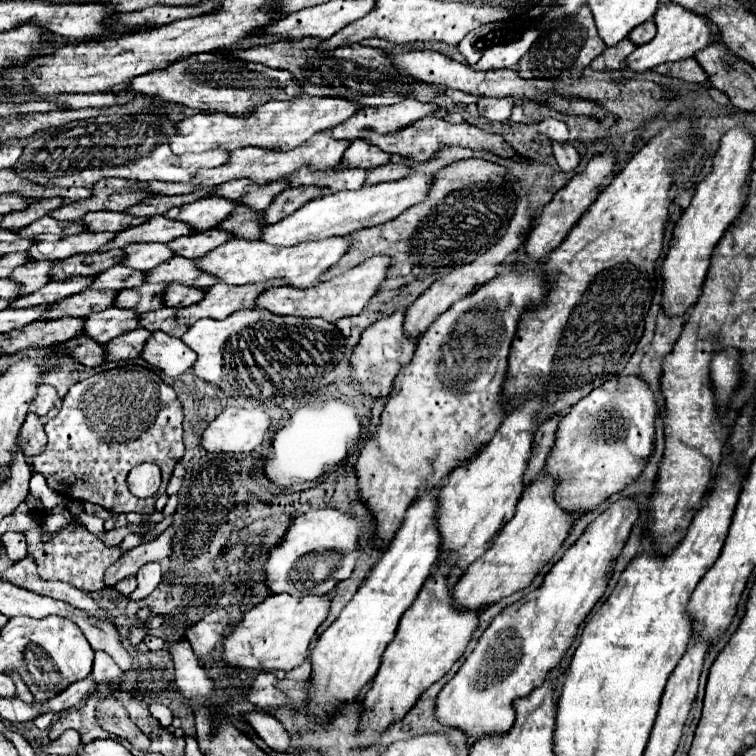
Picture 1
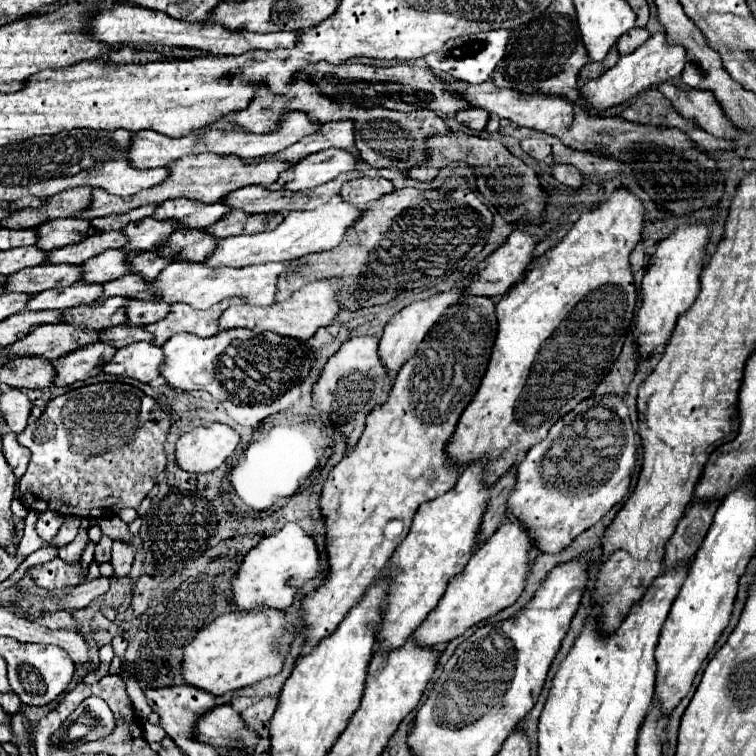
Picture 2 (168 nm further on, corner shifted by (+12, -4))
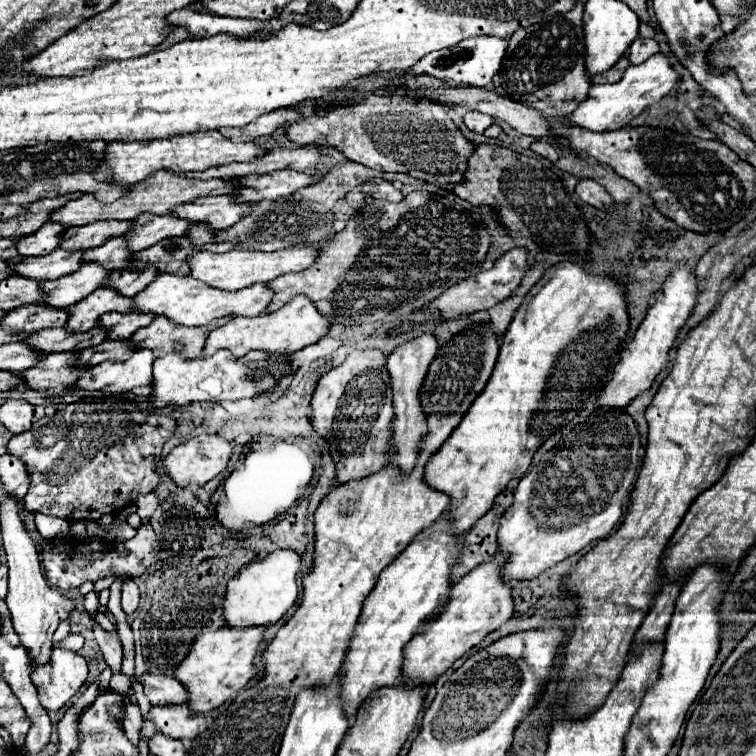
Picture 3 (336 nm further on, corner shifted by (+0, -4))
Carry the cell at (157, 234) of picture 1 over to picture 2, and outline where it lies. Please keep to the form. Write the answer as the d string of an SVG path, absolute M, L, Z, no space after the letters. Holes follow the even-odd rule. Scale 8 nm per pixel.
M96 232L80 240L78 244L68 244L52 250L52 256L48 256L48 264L82 264L108 248L122 248L126 240L128 238L122 232Z

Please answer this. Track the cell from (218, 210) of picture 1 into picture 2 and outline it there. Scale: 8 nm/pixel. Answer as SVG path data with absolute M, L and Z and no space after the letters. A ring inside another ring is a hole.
M144 218L140 222L128 224L122 232L128 236L128 248L122 248L124 252L142 252L142 250L152 250L154 246L162 244L168 240L168 236L178 230L174 220L154 220L154 218Z

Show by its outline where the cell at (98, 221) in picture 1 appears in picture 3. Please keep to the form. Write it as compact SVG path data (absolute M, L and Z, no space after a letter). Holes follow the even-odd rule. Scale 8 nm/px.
M50 222L44 224L36 234L20 238L20 254L24 256L44 256L60 246L66 228L62 224Z

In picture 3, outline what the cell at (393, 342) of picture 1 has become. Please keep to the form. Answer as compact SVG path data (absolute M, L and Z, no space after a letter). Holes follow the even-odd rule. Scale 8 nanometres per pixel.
M378 348L350 352L340 366L320 378L312 396L312 410L312 426L330 442L330 452L338 468L338 476L332 482L334 486L378 472L380 464L384 464L384 450L388 450L392 442L394 422L386 356Z

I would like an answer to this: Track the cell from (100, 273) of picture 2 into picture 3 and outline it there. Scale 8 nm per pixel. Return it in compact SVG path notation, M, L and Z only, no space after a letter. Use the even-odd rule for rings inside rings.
M86 262L82 264L80 270L56 278L56 280L46 280L44 288L48 288L48 300L50 304L56 304L60 308L72 306L80 300L84 300L84 296L92 294L96 288L102 288L108 284L112 270L104 268L100 262Z

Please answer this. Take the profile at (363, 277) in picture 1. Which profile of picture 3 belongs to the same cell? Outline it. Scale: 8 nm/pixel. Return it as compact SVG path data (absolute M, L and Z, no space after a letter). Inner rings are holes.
M300 294L300 296L294 296L286 306L282 306L276 312L260 314L254 318L236 316L228 324L212 330L206 340L204 354L212 354L218 348L228 348L236 358L244 356L248 350L264 350L264 352L276 352L276 354L298 352L304 346L318 342L322 336L328 334L328 330L330 330L330 320L314 306L312 300L308 300L308 296Z

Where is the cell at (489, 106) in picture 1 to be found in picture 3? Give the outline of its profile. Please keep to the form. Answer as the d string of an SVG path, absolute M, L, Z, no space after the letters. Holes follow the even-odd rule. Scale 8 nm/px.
M468 112L464 116L464 124L466 124L466 128L482 134L490 124L494 124L494 118L488 114L480 114L480 112Z

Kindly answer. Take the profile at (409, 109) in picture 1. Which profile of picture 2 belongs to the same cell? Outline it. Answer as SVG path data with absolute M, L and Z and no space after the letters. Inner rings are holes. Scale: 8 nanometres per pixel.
M342 120L342 122L328 122L320 128L320 132L308 134L290 148L274 154L274 156L262 156L260 160L292 160L298 162L304 156L310 156L312 152L322 152L328 148L342 148L350 150L354 148L354 122Z

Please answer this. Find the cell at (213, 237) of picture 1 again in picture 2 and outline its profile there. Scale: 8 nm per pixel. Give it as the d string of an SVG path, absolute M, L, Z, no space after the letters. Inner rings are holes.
M132 252L128 260L132 260L132 272L144 276L144 280L154 280L172 262L172 258L160 258L154 252Z

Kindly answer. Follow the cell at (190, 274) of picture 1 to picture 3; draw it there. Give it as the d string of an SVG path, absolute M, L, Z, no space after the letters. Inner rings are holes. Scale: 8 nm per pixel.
M98 288L92 292L92 296L80 300L78 304L72 304L72 316L68 318L68 328L80 328L80 332L86 332L88 328L94 328L98 318L106 312L134 312L134 300L128 296L122 296L114 288Z

